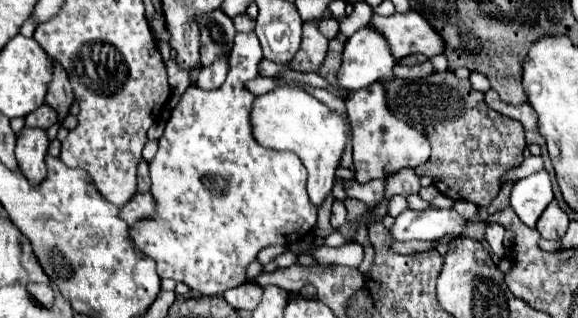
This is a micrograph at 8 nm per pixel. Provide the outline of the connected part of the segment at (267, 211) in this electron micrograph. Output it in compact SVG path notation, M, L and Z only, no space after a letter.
M238 33L232 51L240 51L240 65L236 63L238 59L228 59L230 71L222 87L214 91L188 87L180 103L172 109L164 135L158 141L158 153L150 161L152 195L158 201L158 217L130 227L130 237L144 255L156 261L160 277L182 281L200 295L216 295L238 287L244 283L246 267L264 247L300 241L318 219L318 209L306 191L308 173L302 161L298 161L298 155L266 149L252 137L250 113L256 95L244 89L244 81L258 77L262 47L256 33Z

